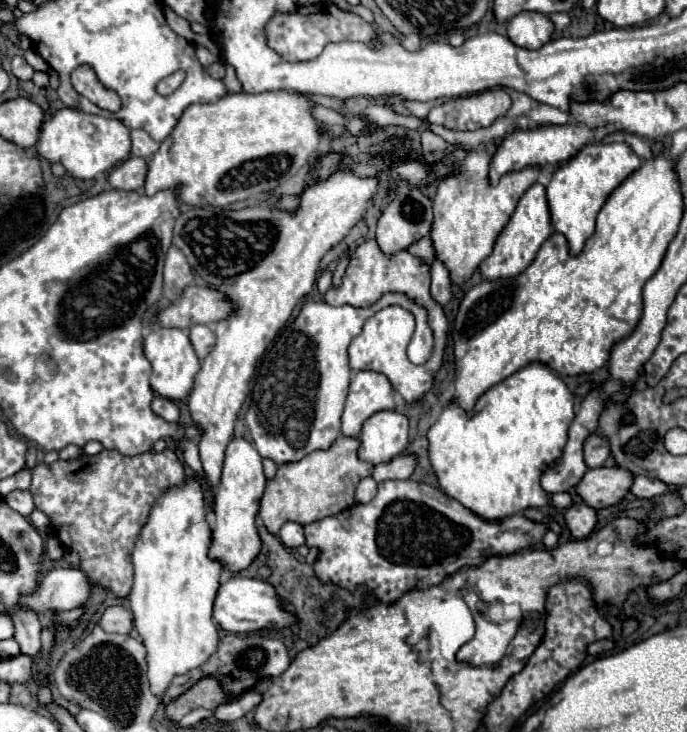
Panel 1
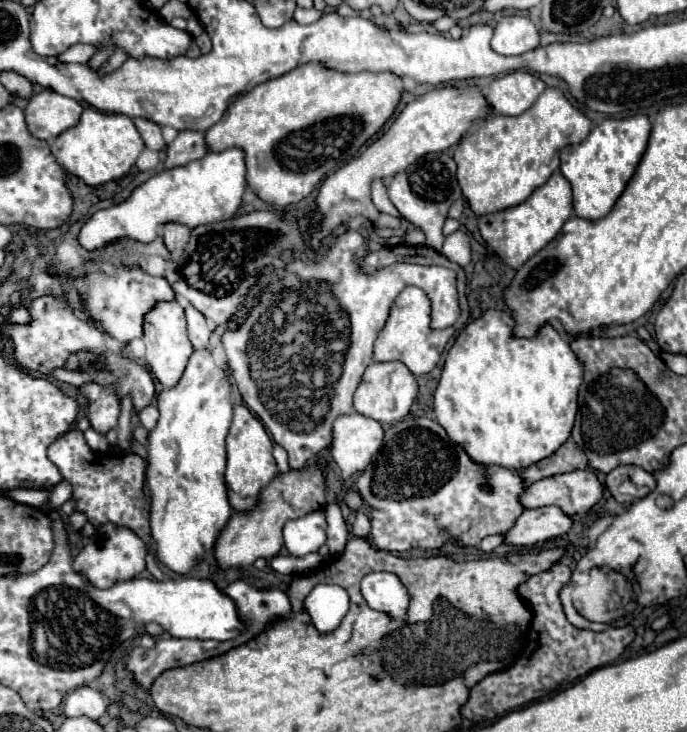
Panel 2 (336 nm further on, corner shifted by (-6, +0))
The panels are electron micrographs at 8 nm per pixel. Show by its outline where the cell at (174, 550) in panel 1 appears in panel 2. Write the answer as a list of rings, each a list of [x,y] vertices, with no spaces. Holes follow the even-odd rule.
[[[194,350],[188,366],[174,388],[162,390],[156,396],[156,406],[160,412],[158,424],[148,434],[148,468],[146,480],[152,492],[150,528],[158,546],[158,558],[178,574],[190,574],[200,562],[202,552],[210,550],[216,536],[226,526],[232,516],[232,506],[226,494],[224,470],[226,470],[226,436],[232,424],[234,406],[230,400],[232,384],[226,372],[212,360],[210,350]]]

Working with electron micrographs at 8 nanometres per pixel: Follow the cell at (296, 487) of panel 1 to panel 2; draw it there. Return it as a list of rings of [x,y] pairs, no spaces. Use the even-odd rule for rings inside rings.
[[[302,468],[278,474],[258,496],[256,508],[248,512],[234,512],[228,526],[214,544],[214,558],[220,568],[252,566],[256,558],[274,558],[282,548],[282,526],[290,518],[302,518],[314,510],[324,508],[326,482],[320,468]]]

